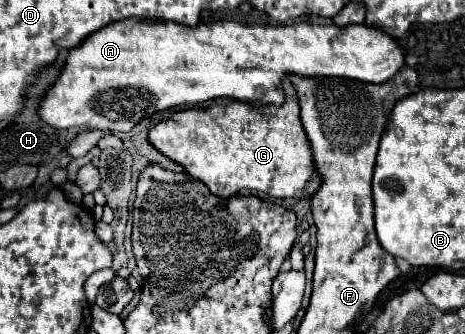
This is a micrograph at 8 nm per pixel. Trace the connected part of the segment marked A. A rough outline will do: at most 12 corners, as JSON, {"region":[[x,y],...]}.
{"region":[[129,18],[69,52],[39,114],[117,134],[283,78],[379,84],[405,58],[365,24],[193,28]]}

